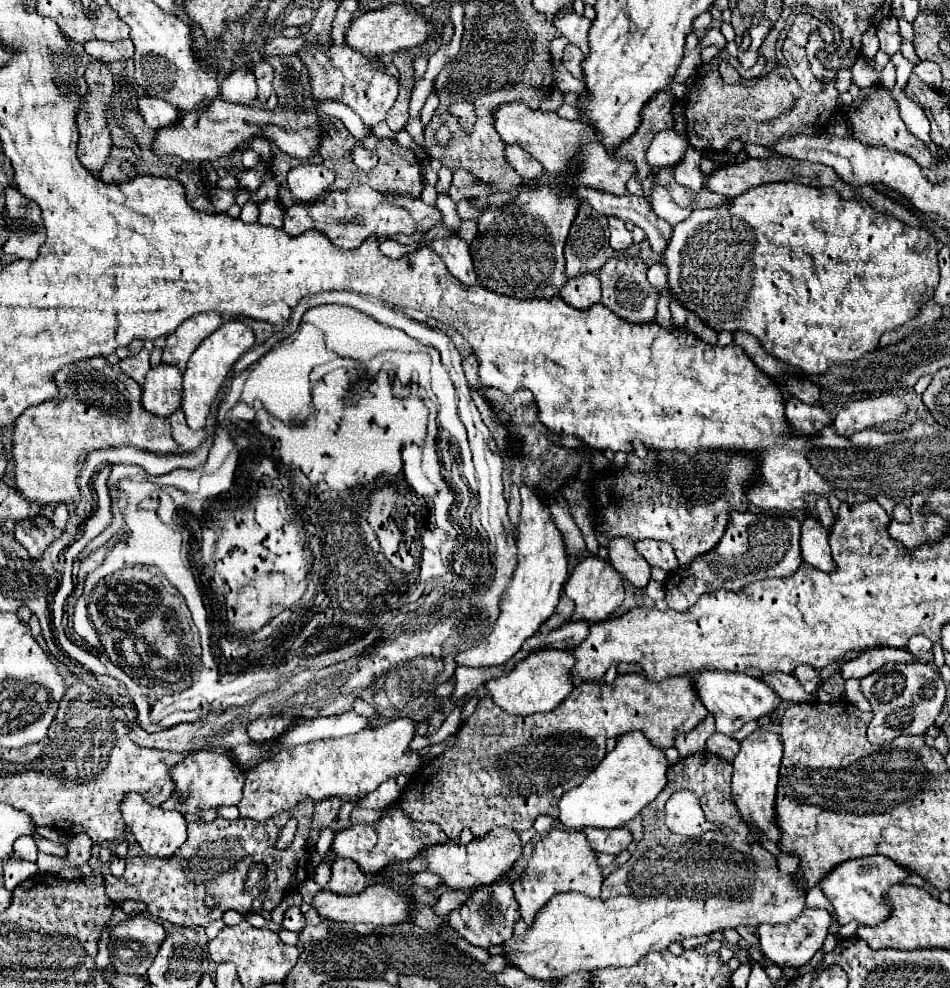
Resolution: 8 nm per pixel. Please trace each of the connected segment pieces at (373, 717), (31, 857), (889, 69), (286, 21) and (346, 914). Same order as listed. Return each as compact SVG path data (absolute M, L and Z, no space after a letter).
M356 699L354 701L354 707L352 707L358 715L364 715L364 717L368 717L370 719L370 725L378 725L378 721L380 721L380 715L378 715L378 711L370 705L370 703L366 703L364 699Z
M20 837L16 843L14 843L14 851L22 857L22 859L28 859L28 861L36 861L36 855L38 855L38 849L36 849L36 843L32 837Z
M888 63L888 65L882 69L880 83L882 83L884 87L894 87L894 85L896 85L896 67L894 67L892 63Z
M294 7L294 9L282 19L280 27L290 27L290 25L300 27L300 25L306 25L314 15L316 15L314 9L308 9L308 7Z
M370 885L362 893L356 895L338 895L330 893L328 889L320 889L314 899L312 907L318 911L318 915L326 921L336 921L336 923L372 923L372 925L392 925L408 919L408 903L390 887L386 885Z

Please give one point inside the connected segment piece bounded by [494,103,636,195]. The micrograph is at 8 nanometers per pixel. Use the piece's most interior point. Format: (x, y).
(570, 149)

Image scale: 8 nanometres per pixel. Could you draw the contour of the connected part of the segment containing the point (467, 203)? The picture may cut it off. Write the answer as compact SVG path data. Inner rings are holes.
M462 199L462 201L458 203L456 211L458 211L458 215L460 215L460 219L462 219L462 221L468 221L468 219L478 221L478 219L482 217L482 213L484 213L484 207L474 205L474 203L472 203L472 199Z

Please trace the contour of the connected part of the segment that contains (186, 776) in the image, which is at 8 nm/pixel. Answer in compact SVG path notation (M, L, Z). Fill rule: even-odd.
M198 751L198 753L192 753L184 759L184 763L196 763L198 771L192 775L192 771L186 771L184 769L192 769L188 765L176 765L172 769L172 779L176 781L176 791L172 793L172 797L162 803L162 809L176 809L180 813L186 815L197 815L197 814L186 814L186 813L198 813L198 811L204 811L204 809L214 809L218 805L236 805L236 801L240 801L240 793L242 793L242 785L244 785L244 773L236 767L236 763L232 761L230 755L214 755L214 753L208 753L208 751Z

